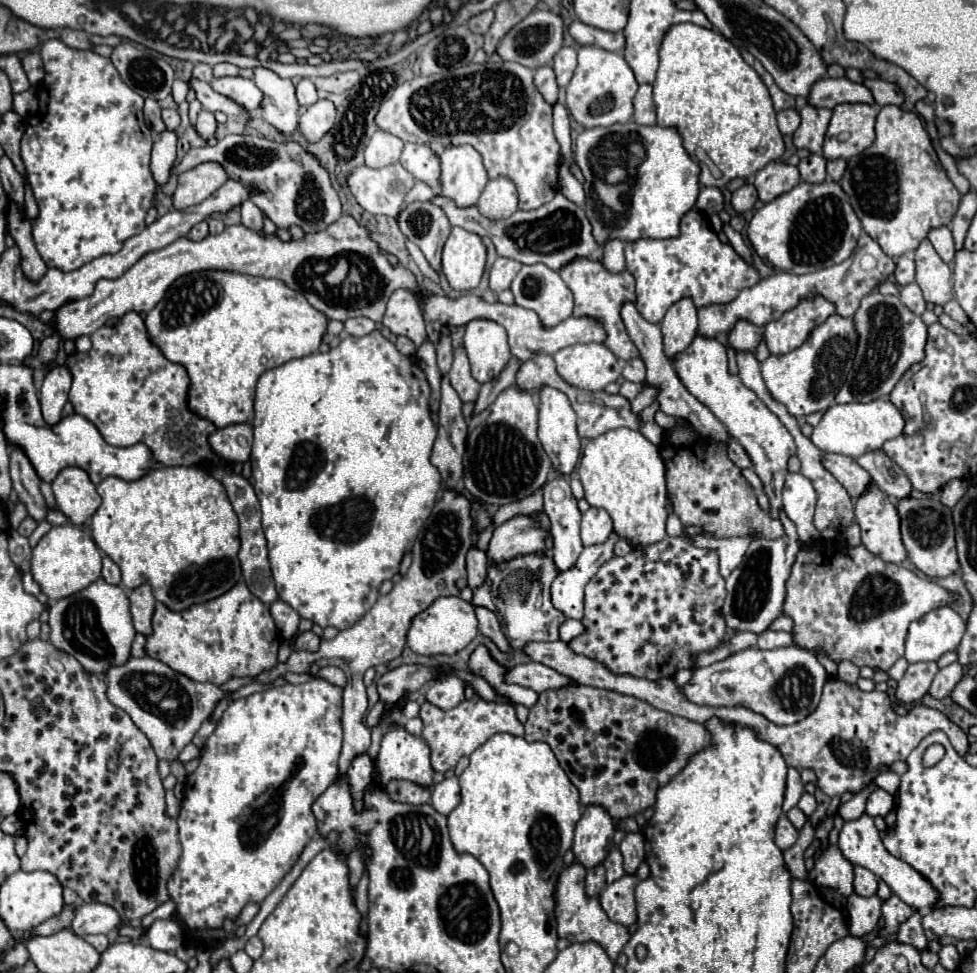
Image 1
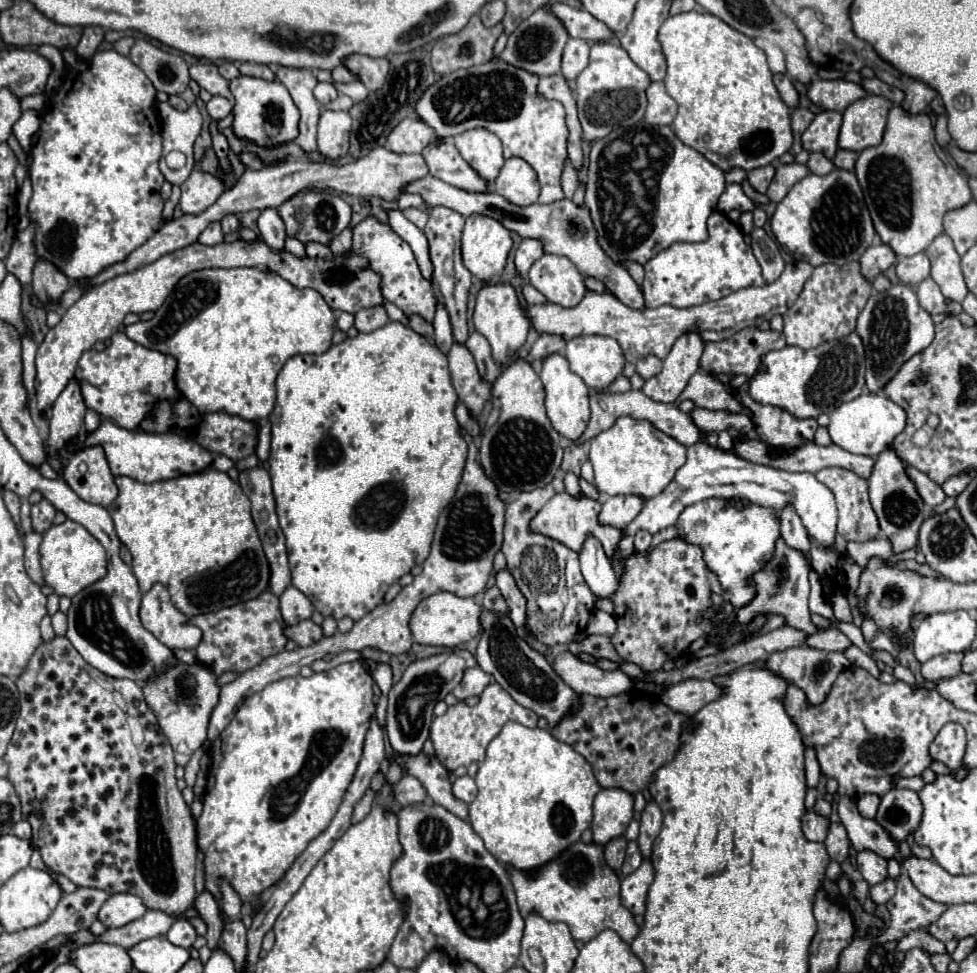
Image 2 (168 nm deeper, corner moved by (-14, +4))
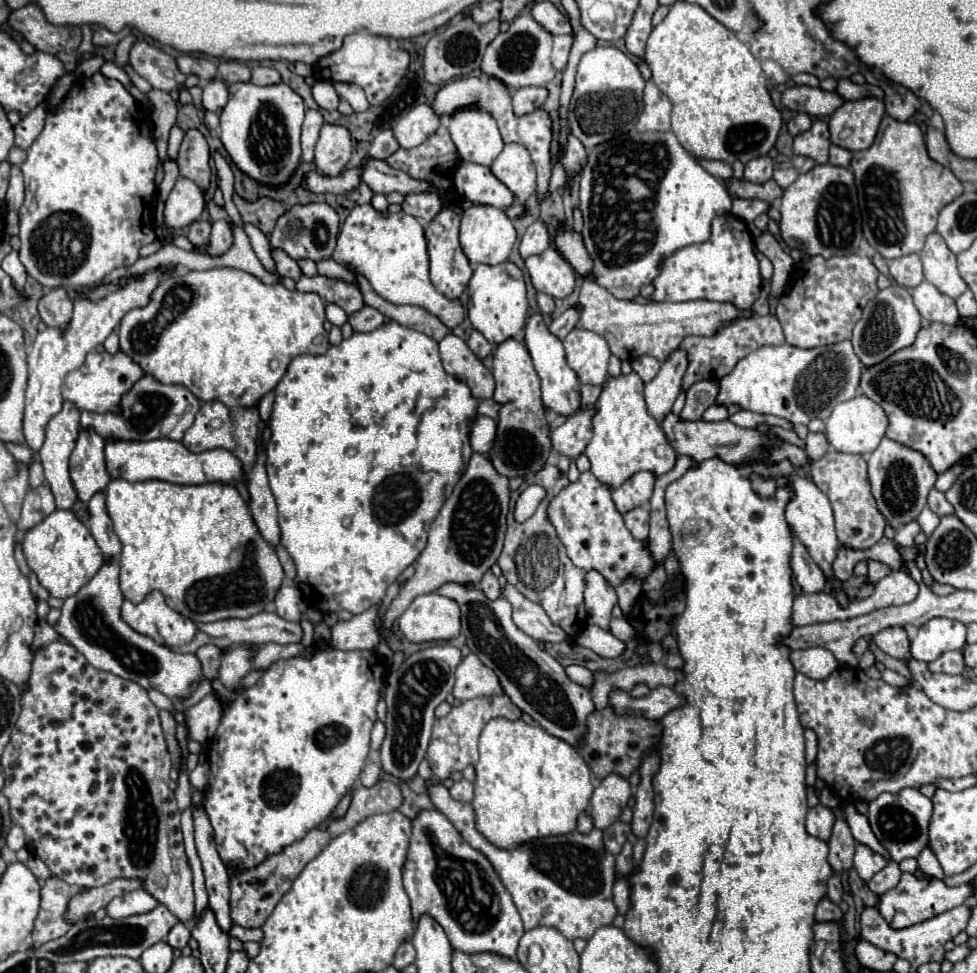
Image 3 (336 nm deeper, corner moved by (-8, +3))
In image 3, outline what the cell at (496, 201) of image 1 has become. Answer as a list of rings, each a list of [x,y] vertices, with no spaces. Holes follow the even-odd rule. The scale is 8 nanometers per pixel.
[[[507,143],[493,161],[491,171],[517,195],[517,203],[525,203],[537,189],[535,165],[527,147],[521,143]]]

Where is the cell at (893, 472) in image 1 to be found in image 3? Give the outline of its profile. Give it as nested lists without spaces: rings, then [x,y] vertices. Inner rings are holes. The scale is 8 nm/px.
[[[933,489],[933,491],[929,493],[927,503],[929,503],[931,511],[937,513],[939,517],[945,517],[945,515],[951,515],[951,513],[953,513],[953,505],[951,505],[951,503],[945,499],[945,495],[943,495],[941,491],[937,491],[937,489]]]

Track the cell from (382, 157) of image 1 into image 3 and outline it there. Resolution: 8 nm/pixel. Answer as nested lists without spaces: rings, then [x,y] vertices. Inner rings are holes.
[[[417,105],[413,107],[395,127],[395,137],[399,141],[401,147],[411,149],[421,145],[429,135],[433,135],[433,131],[437,131],[437,127],[441,125],[441,117],[433,111],[431,105]]]

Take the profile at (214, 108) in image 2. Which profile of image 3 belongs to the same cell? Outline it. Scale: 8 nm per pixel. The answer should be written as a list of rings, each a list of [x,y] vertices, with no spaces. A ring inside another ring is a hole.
[[[211,79],[211,81],[205,83],[205,87],[203,87],[203,107],[207,111],[219,113],[221,107],[225,107],[227,99],[229,99],[229,89],[223,81]]]

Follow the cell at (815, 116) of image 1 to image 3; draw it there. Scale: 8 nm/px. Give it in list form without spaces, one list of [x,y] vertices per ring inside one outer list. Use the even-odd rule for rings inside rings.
[[[815,121],[809,131],[795,137],[793,151],[803,157],[811,157],[815,163],[827,163],[829,159],[829,129],[825,121]]]

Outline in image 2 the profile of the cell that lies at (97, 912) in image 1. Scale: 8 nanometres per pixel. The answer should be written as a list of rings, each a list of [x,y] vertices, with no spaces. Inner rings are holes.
[[[113,894],[99,910],[99,920],[107,928],[119,928],[125,926],[137,918],[141,918],[147,912],[141,898],[135,898],[133,894]]]

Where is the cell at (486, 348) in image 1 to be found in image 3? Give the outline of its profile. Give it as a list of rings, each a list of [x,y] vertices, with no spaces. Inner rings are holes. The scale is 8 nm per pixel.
[[[503,261],[499,265],[475,265],[473,277],[468,285],[469,293],[469,319],[477,331],[481,331],[491,343],[501,343],[501,339],[515,337],[527,319],[527,289],[523,271],[511,263]]]

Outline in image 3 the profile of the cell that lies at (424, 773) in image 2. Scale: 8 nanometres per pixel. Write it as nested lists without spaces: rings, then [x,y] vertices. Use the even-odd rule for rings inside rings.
[[[443,785],[429,787],[429,795],[433,805],[455,825],[463,839],[491,861],[501,883],[511,893],[527,931],[541,925],[555,927],[573,941],[577,937],[591,939],[599,927],[613,923],[617,915],[611,897],[615,883],[615,857],[603,847],[603,833],[599,829],[593,829],[587,835],[573,831],[567,835],[541,837],[515,849],[499,849],[477,831],[471,803],[455,801]]]

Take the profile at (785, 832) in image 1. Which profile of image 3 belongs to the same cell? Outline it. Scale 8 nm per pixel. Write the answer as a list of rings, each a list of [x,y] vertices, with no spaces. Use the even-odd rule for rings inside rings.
[[[817,805],[817,807],[811,807],[809,813],[807,813],[807,833],[821,839],[821,841],[829,841],[831,837],[831,829],[833,829],[833,823],[835,823],[835,815],[829,807],[825,805]]]

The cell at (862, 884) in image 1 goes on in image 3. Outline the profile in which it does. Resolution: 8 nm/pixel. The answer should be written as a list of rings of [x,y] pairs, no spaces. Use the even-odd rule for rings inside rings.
[[[857,843],[853,867],[855,867],[855,871],[859,873],[859,877],[861,877],[863,881],[869,881],[869,879],[871,879],[877,871],[881,871],[887,863],[889,863],[889,861],[887,861],[883,855],[871,851],[867,845]]]

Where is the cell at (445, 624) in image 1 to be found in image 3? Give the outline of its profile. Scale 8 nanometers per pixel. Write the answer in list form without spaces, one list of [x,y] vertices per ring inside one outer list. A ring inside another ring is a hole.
[[[427,593],[415,597],[397,623],[401,635],[411,643],[449,641],[461,631],[461,611],[453,599]]]

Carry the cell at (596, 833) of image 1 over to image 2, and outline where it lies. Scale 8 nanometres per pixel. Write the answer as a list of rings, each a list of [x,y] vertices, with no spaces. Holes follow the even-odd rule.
[[[605,788],[595,796],[593,802],[593,842],[605,846],[613,838],[625,834],[633,820],[633,796],[625,790]]]

